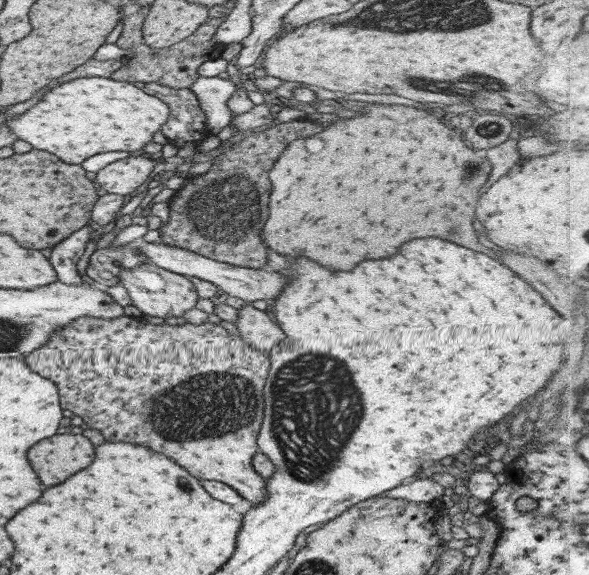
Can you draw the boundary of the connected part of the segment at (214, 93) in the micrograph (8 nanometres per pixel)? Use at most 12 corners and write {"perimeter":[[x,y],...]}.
{"perimeter":[[198,76],[188,87],[205,112],[207,132],[230,123],[227,78]]}

